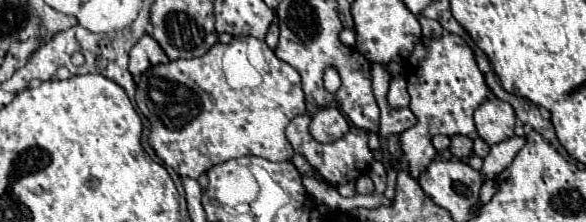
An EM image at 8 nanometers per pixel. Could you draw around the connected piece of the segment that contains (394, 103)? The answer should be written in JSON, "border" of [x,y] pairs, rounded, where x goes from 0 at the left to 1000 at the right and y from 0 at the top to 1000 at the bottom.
{"border":[[[688,347],[667,356],[667,401],[660,428],[660,455],[667,482],[695,482],[698,473],[698,419],[695,419],[695,374]]]}

